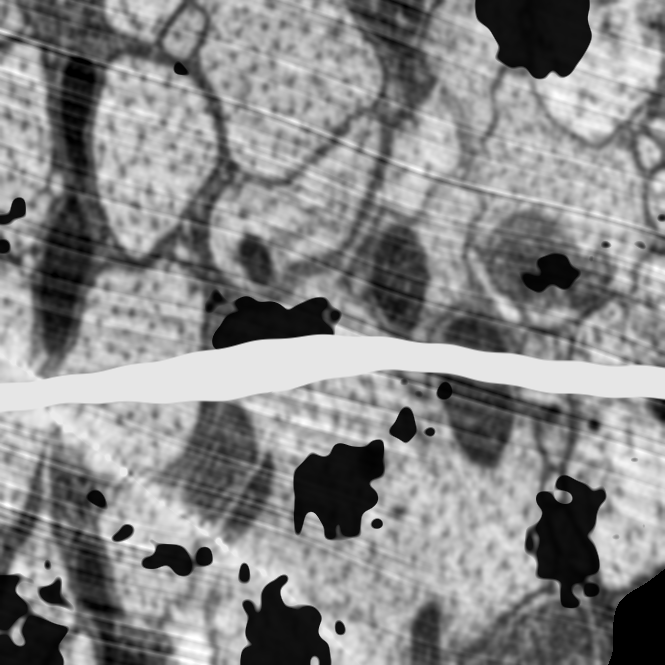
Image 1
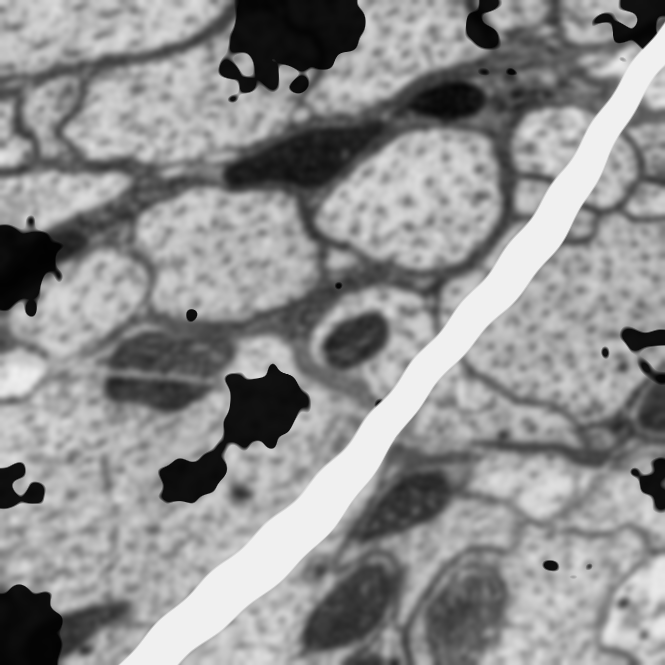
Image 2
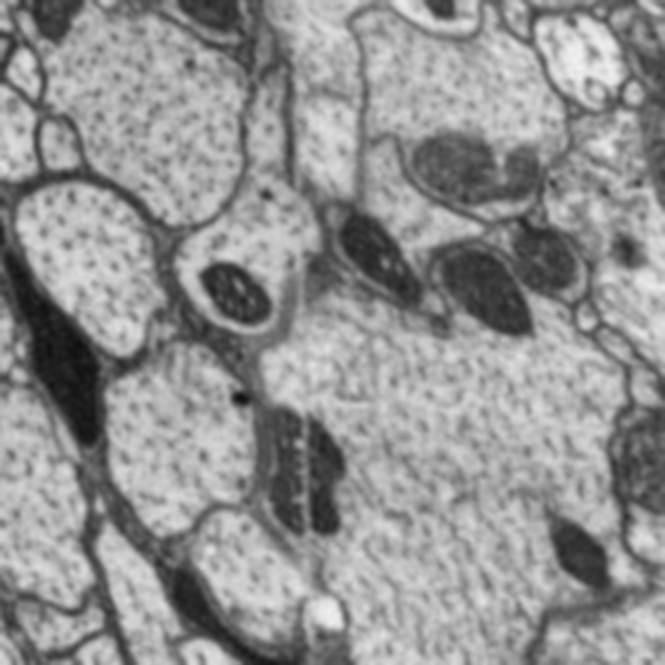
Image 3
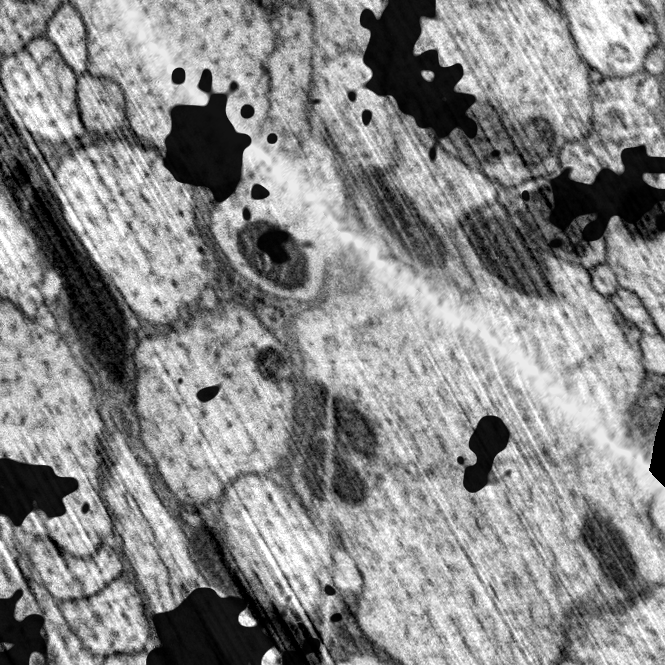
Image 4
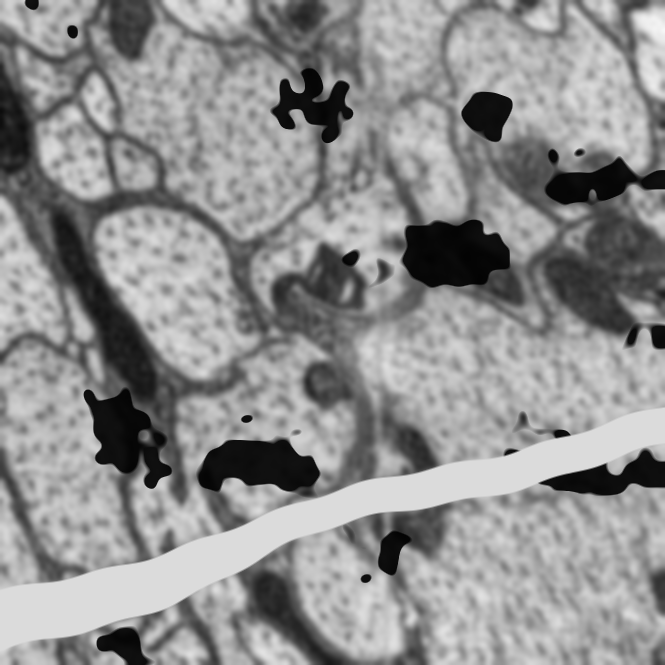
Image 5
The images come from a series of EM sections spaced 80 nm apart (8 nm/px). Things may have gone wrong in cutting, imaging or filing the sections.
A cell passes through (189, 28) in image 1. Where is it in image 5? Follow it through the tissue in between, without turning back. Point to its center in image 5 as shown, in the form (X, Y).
(136, 171)

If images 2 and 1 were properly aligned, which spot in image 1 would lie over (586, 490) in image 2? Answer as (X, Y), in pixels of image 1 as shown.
(446, 120)

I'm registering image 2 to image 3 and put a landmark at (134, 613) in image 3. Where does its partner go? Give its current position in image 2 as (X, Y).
(56, 189)

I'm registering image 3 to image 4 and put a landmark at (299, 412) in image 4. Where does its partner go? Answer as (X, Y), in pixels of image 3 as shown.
(275, 450)

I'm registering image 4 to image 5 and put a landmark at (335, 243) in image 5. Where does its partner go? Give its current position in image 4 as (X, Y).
(289, 224)

